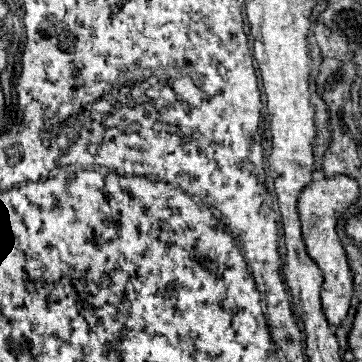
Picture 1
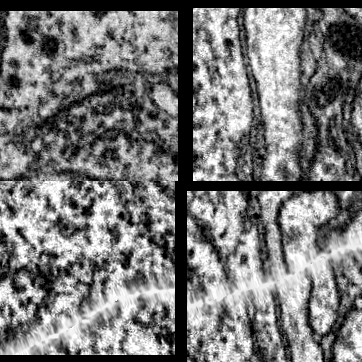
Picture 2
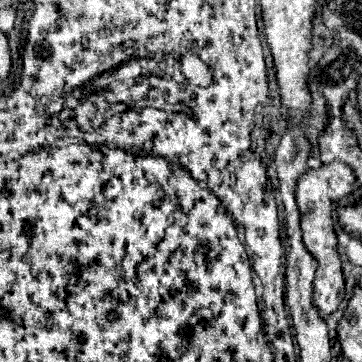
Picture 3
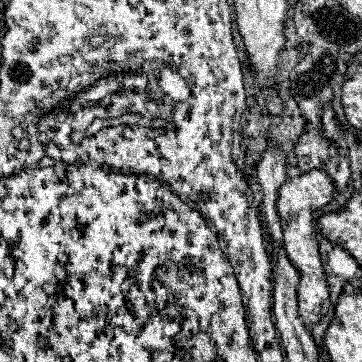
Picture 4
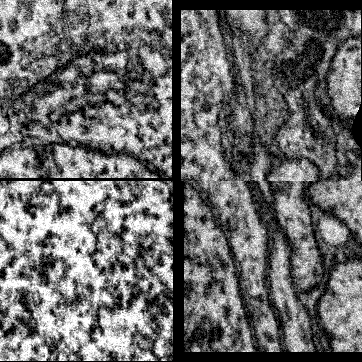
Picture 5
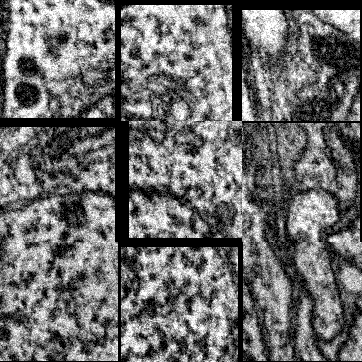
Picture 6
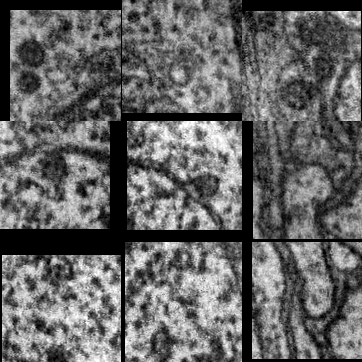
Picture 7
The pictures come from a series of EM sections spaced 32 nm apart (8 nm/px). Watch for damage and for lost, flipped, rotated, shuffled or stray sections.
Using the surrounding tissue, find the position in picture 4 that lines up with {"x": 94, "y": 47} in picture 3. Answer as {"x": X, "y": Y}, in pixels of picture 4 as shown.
{"x": 71, "y": 66}

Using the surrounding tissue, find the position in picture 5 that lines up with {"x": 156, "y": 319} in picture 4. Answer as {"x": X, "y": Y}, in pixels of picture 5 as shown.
{"x": 140, "y": 300}

